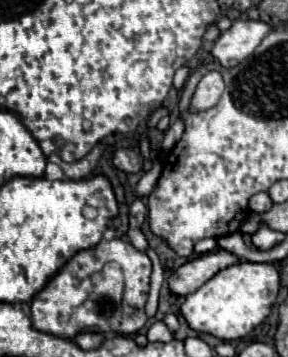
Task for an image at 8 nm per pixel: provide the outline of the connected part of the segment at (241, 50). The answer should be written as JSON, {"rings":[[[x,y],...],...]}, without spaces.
{"rings":[[[234,21],[228,31],[224,31],[212,47],[212,55],[222,63],[222,67],[234,67],[254,53],[260,41],[272,31],[266,21]]]}

